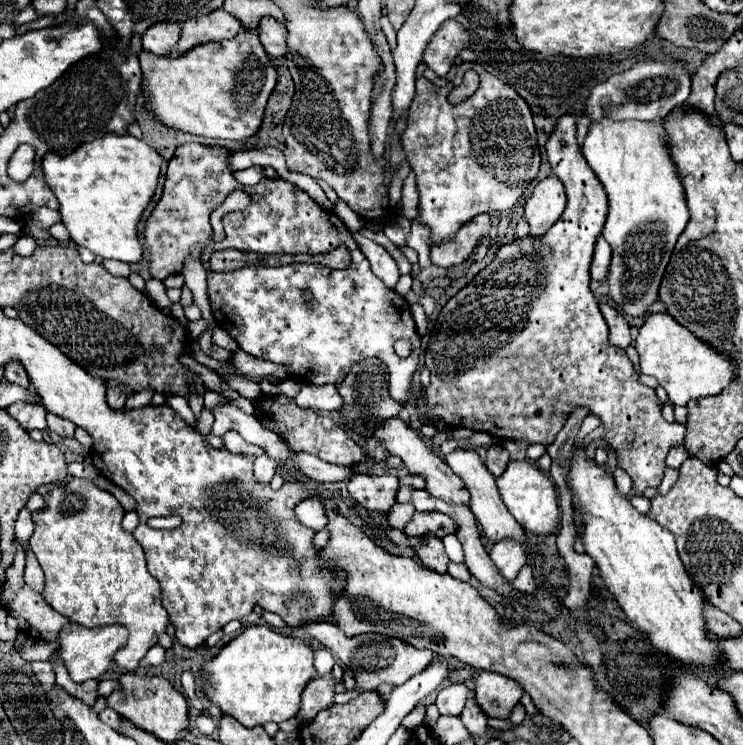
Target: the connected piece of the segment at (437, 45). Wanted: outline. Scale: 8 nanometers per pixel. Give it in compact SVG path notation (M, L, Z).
M448 19L432 35L428 47L424 49L424 65L432 69L438 77L446 77L458 53L468 45L470 35L454 19Z

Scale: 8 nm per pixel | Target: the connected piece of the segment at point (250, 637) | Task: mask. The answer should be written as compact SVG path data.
M250 625L234 641L222 647L222 651L212 661L204 665L204 675L208 677L208 689L204 689L206 699L216 703L222 709L222 713L238 719L244 727L256 727L268 721L282 723L286 719L296 717L300 709L302 691L318 673L314 669L312 645L306 639L276 633L266 625Z

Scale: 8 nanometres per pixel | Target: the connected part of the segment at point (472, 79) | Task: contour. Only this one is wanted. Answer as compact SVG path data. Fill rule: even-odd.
M466 71L462 83L460 83L458 87L454 87L454 89L448 93L448 101L454 103L454 105L466 101L466 99L478 89L478 83L480 83L478 73L476 73L476 71Z

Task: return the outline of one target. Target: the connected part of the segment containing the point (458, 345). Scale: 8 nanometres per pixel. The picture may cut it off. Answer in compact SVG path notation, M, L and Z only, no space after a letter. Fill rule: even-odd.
M564 115L564 119L556 123L556 131L552 131L546 143L546 155L554 175L558 175L566 187L568 205L562 217L544 237L534 239L528 235L502 245L492 263L444 305L438 321L442 321L446 329L430 335L426 367L432 373L432 383L426 389L426 403L418 401L418 409L420 413L434 413L452 427L486 431L502 439L526 439L530 443L550 445L570 413L576 407L586 407L588 413L600 417L606 429L602 439L616 451L618 467L630 475L632 489L642 493L646 487L660 485L666 469L664 459L670 447L684 441L686 427L668 423L662 417L656 391L638 381L640 373L634 369L626 351L610 345L608 325L590 291L592 251L608 215L608 197L596 173L584 163L584 155L576 141L576 115ZM628 431L634 433L634 443L626 441Z

